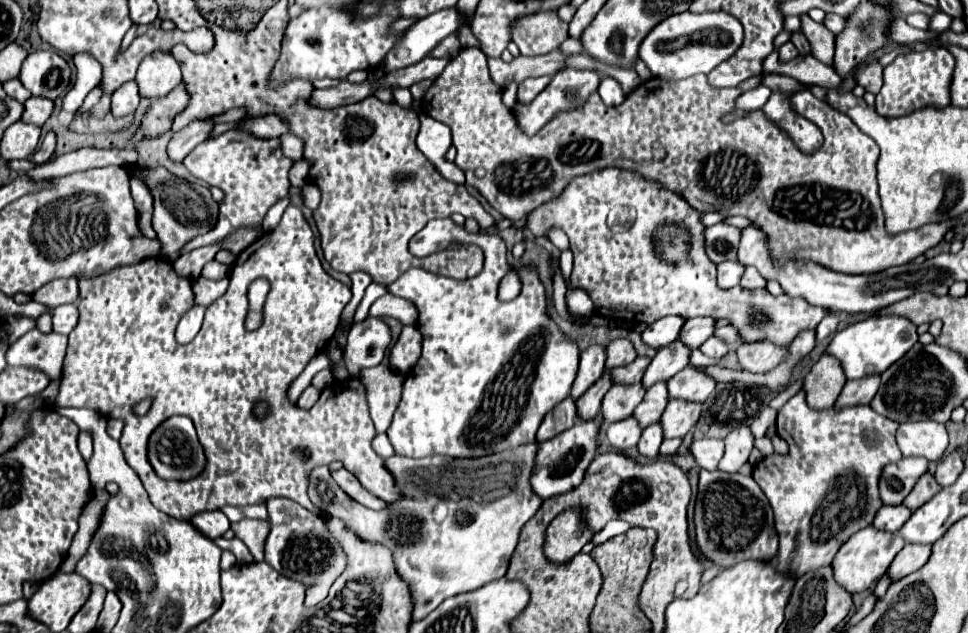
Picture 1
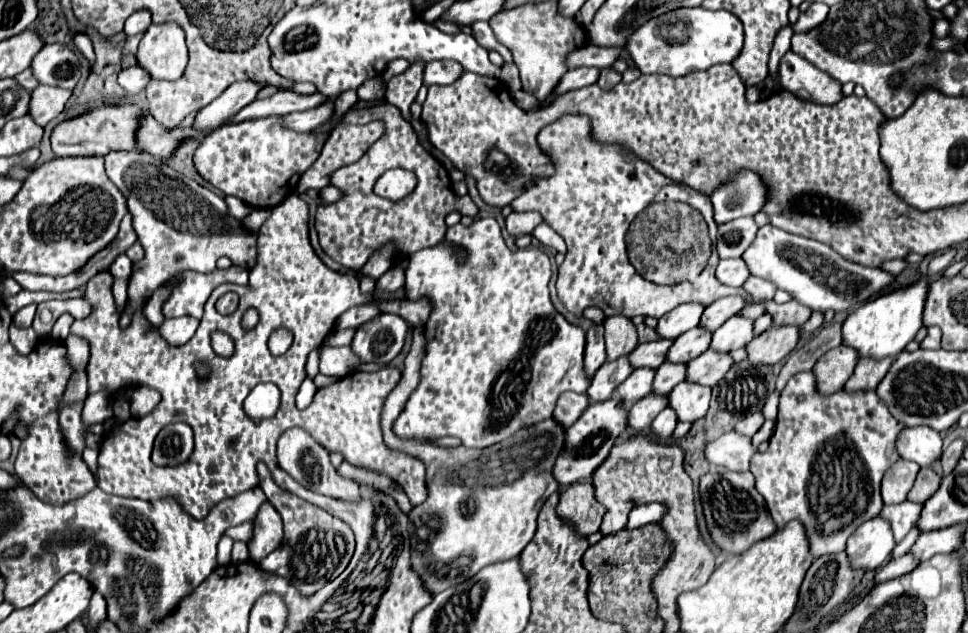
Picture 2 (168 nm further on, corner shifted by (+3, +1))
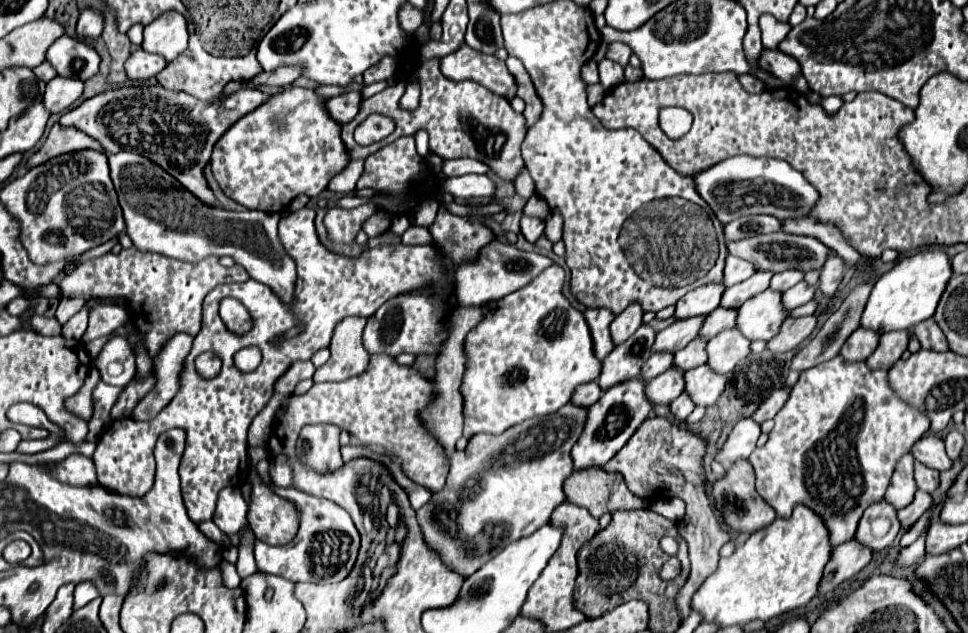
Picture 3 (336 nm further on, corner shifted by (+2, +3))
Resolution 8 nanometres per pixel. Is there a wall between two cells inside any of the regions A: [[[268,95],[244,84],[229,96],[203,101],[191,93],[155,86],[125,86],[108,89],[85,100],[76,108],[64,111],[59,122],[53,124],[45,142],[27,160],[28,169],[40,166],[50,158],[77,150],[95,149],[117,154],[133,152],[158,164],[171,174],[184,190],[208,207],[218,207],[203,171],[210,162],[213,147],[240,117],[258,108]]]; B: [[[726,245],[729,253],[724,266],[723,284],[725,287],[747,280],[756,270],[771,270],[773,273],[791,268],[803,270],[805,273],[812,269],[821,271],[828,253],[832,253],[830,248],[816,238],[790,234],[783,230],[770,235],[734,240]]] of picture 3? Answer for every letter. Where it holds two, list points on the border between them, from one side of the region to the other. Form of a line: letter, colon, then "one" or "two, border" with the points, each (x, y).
A: two, border (57, 123), (73, 127), (88, 135), (104, 151)
B: two, border (728, 254), (731, 253), (736, 257), (750, 261), (756, 269)

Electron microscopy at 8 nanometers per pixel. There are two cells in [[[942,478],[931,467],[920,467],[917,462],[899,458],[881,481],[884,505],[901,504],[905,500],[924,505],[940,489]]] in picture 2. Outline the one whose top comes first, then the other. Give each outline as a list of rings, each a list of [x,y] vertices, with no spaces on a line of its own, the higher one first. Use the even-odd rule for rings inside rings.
[[[899,458],[881,481],[881,495],[884,505],[901,504],[913,488],[920,470],[917,462]]]
[[[920,467],[913,488],[907,494],[907,500],[924,505],[926,500],[940,489],[942,478],[931,467]]]

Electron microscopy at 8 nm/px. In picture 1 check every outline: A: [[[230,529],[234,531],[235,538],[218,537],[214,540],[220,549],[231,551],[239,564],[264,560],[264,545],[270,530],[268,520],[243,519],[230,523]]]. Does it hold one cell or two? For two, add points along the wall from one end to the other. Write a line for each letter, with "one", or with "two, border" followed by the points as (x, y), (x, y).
A: two, border (236, 537), (248, 549), (254, 560)

